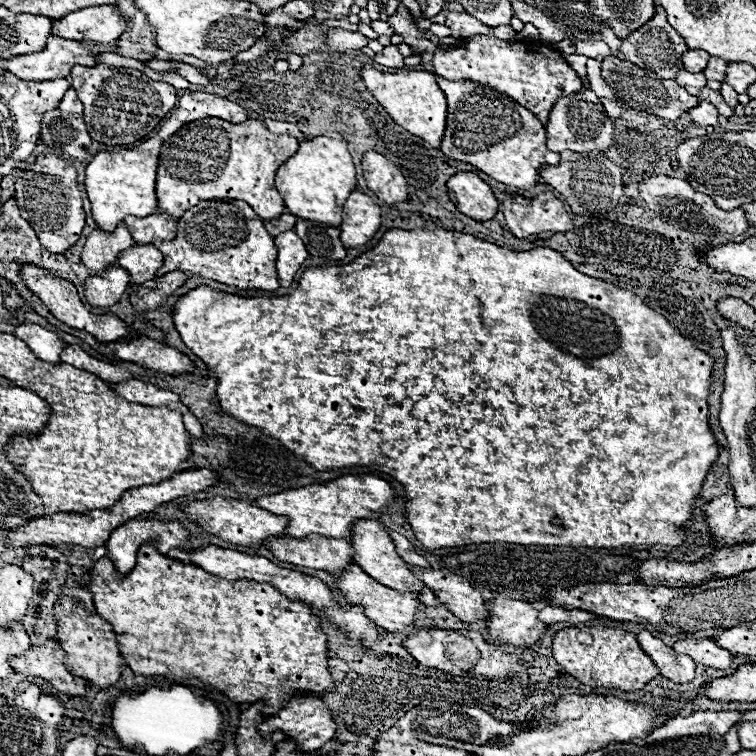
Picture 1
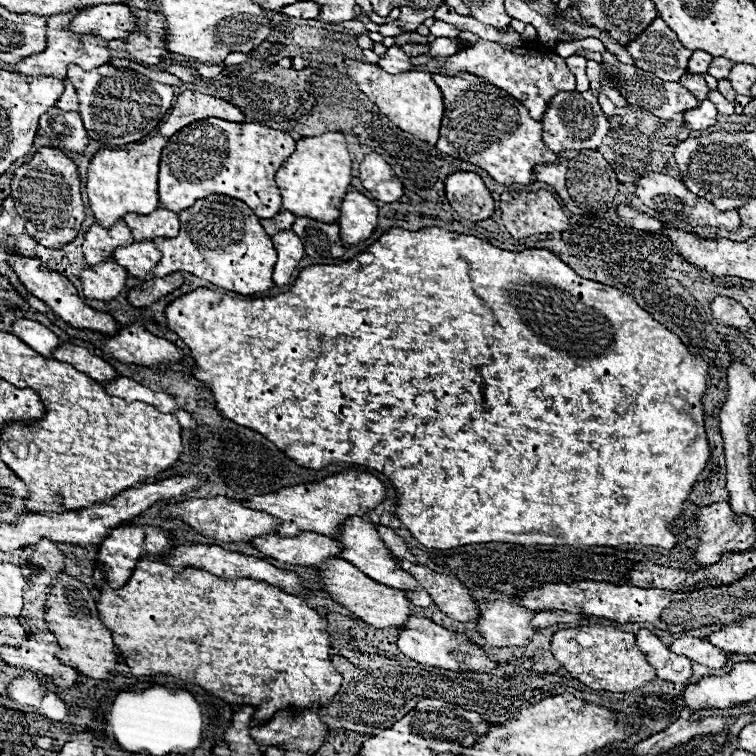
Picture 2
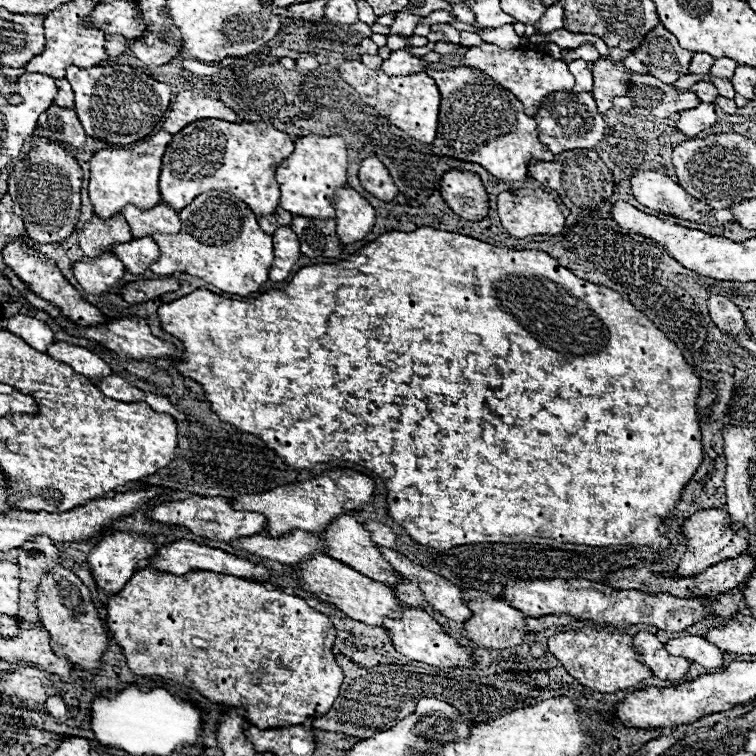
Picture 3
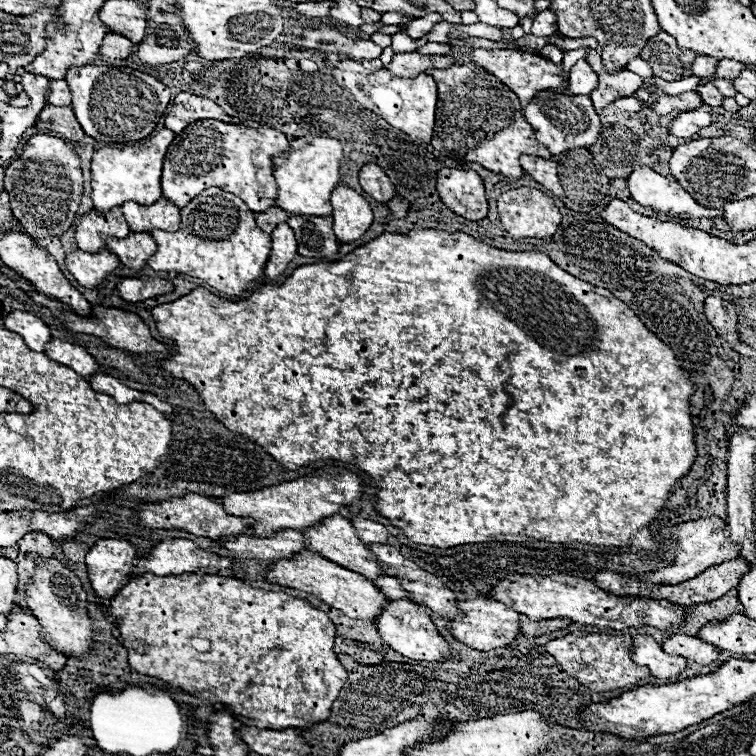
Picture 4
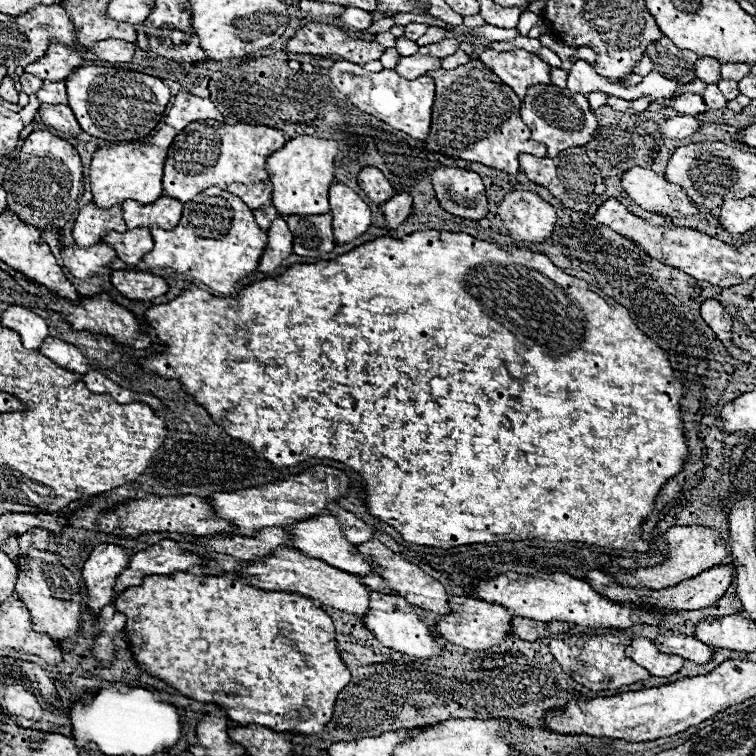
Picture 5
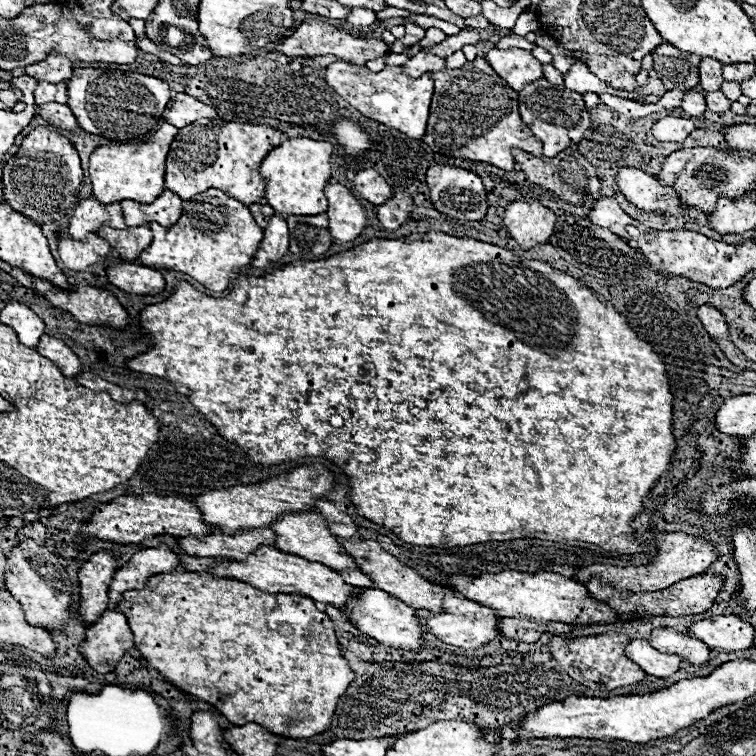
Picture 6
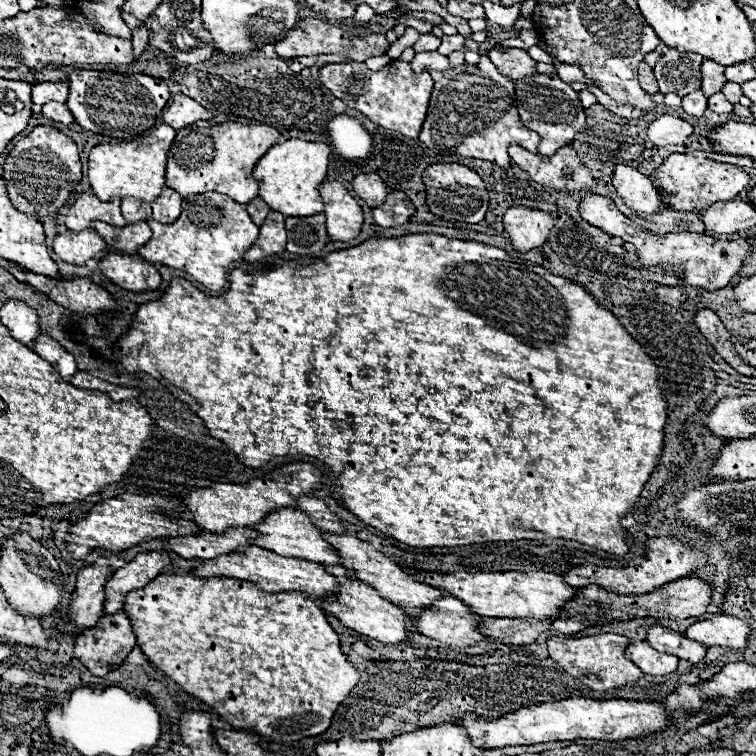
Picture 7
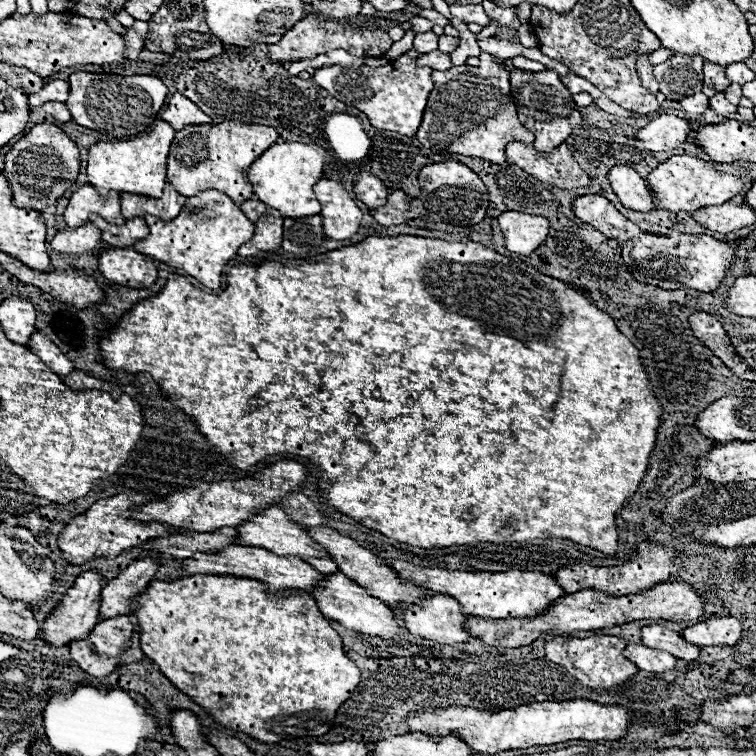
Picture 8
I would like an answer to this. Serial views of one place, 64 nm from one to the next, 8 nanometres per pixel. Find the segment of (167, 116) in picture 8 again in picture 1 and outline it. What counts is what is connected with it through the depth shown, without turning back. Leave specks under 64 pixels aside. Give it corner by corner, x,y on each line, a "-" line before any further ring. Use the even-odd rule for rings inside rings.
186,92
180,96
176,102
176,108
168,114
168,120
160,126
158,136
166,140
172,136
176,130
180,130
184,124
192,120
202,120
202,118
222,118
232,124
240,124
248,120
248,114
244,108
240,108
236,102
230,102
226,98
206,94
206,92

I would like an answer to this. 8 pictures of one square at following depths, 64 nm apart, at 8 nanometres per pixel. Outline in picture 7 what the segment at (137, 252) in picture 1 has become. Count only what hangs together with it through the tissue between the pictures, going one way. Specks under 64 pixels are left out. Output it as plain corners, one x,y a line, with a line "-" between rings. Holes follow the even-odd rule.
96,222
94,230
116,250
124,252
124,254
136,254
138,248
142,248
150,238
152,238
152,230
148,228
146,222
140,224
126,224
124,228
116,228
104,222

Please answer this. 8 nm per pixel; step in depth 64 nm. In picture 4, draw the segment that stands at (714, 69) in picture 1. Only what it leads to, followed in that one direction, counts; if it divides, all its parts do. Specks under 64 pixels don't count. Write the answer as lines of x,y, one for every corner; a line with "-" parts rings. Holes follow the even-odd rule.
724,58
724,60
720,60
718,66
716,66
716,76
718,76
718,78
728,78
728,80
733,80
739,76
742,68
746,68
742,62

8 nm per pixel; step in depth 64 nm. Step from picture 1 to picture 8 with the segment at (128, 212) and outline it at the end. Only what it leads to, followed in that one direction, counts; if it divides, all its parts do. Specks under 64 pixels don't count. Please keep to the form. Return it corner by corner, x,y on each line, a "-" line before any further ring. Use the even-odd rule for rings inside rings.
160,120
144,134
118,142
98,142
88,150
88,184
92,184
100,196
108,192
132,192
148,198
160,198
166,186
166,158
170,144
174,140
174,130
170,124

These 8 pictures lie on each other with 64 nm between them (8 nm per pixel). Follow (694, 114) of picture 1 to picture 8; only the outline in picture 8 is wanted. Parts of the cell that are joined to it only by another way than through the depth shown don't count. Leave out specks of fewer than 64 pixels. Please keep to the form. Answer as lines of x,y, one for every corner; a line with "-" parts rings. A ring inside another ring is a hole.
660,114
648,126
644,126
636,138
642,140
642,148
650,152
664,152
678,148
686,142
690,134
690,124
672,114

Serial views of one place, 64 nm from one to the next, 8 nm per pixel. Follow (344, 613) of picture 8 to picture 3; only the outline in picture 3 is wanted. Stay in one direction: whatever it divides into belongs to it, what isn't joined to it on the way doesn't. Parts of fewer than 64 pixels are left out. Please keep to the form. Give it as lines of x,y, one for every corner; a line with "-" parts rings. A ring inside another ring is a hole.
406,604
402,608
404,608
404,612
402,612
400,620
386,620
384,622
384,628
390,632
390,640
400,654
408,656
410,660
424,662
430,666
450,666
450,668
474,666
474,654
470,652
470,648
460,646
452,636
442,632
440,624
428,612
414,608
414,606
406,606

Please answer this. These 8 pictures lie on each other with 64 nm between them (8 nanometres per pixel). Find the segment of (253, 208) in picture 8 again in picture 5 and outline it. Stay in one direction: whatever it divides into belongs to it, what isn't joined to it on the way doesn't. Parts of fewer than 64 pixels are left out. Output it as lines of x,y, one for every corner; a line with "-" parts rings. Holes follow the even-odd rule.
268,206
268,208
258,208
258,210
254,212
254,216
256,216
256,222
258,222
258,226
260,226
262,230
268,230
270,224
272,224
272,220
280,218
280,214
276,212
276,208
272,208
272,206

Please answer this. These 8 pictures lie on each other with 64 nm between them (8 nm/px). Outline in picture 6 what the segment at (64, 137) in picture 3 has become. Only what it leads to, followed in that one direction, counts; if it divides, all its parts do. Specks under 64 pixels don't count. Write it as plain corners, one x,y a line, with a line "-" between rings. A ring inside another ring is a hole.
56,102
42,104
40,110
38,110
38,116
42,116
48,124
52,124
52,126
56,126
60,130
74,132
78,128
76,118
72,116
72,110
66,104
56,104

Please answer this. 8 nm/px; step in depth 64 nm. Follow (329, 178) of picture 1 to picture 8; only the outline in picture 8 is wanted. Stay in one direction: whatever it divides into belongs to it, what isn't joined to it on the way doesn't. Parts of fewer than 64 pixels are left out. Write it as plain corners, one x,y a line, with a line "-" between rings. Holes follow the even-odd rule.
284,142
272,144
264,156
260,156
252,168
248,170
248,178
254,186
254,194
266,206
276,208
284,218
304,218
320,214
320,202
312,186
322,178
326,150
318,144
302,144
302,142

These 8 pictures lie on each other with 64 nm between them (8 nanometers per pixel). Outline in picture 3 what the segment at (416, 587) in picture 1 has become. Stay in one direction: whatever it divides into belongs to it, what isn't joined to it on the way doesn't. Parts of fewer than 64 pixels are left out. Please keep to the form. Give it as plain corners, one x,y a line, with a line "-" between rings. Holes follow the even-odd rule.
340,516
336,518
322,534
318,534
324,542
326,542
326,554
348,564
350,568
362,572
364,576
376,580
376,582
384,582
386,586
394,586
394,584
400,584
400,582
408,582
404,580
398,572
394,572
394,568
384,560
384,556
380,554
380,546
372,544
370,540
370,532
364,528
362,522
358,522
354,516

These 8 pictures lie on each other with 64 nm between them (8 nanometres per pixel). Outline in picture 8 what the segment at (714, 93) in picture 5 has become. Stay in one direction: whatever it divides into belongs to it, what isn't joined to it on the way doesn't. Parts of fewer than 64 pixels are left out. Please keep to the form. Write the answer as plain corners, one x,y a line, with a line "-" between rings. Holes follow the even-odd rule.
716,94
710,98
710,108
716,112
716,114
730,114
730,112
736,112
736,106
730,104
724,94

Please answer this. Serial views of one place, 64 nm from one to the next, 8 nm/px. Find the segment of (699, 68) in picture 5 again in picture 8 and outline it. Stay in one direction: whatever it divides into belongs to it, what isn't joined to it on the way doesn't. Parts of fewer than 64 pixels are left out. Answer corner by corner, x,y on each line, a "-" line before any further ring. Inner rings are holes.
704,62
704,94
712,98
718,92
724,92
730,86
730,80
724,74
724,66
714,62

